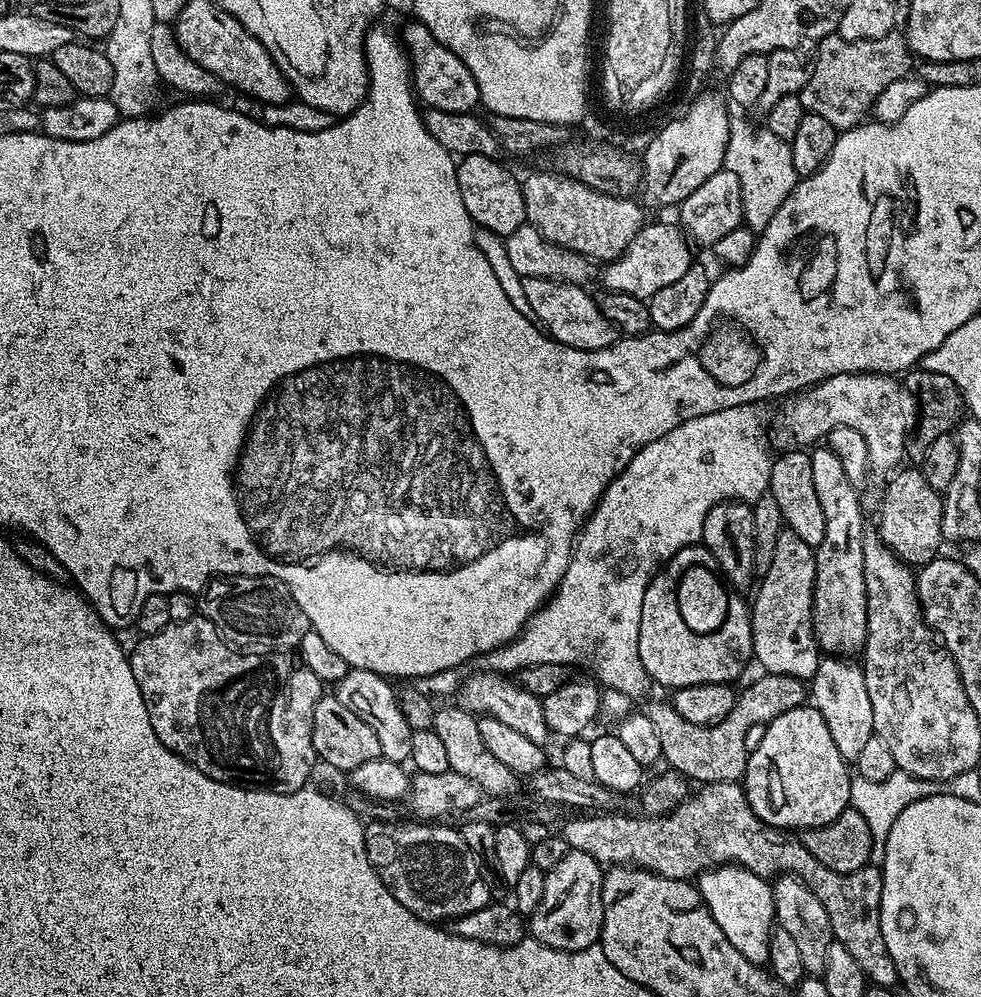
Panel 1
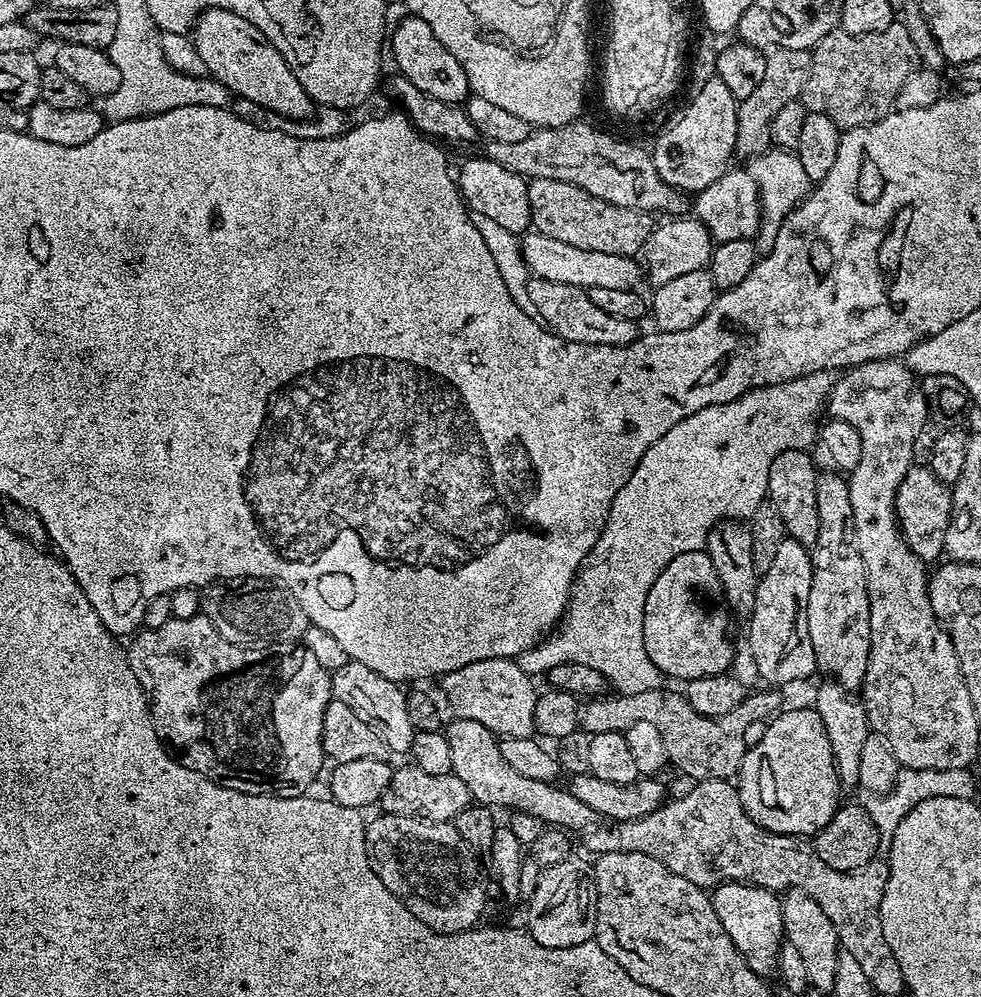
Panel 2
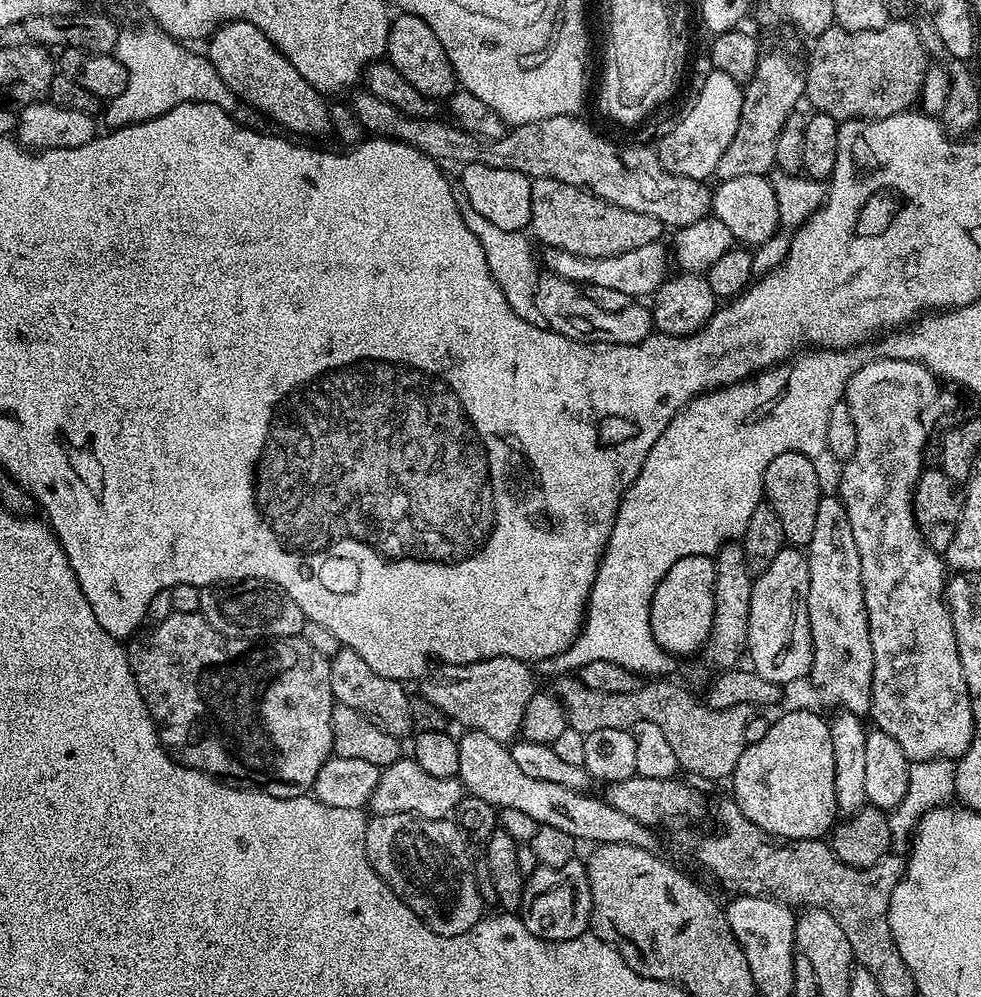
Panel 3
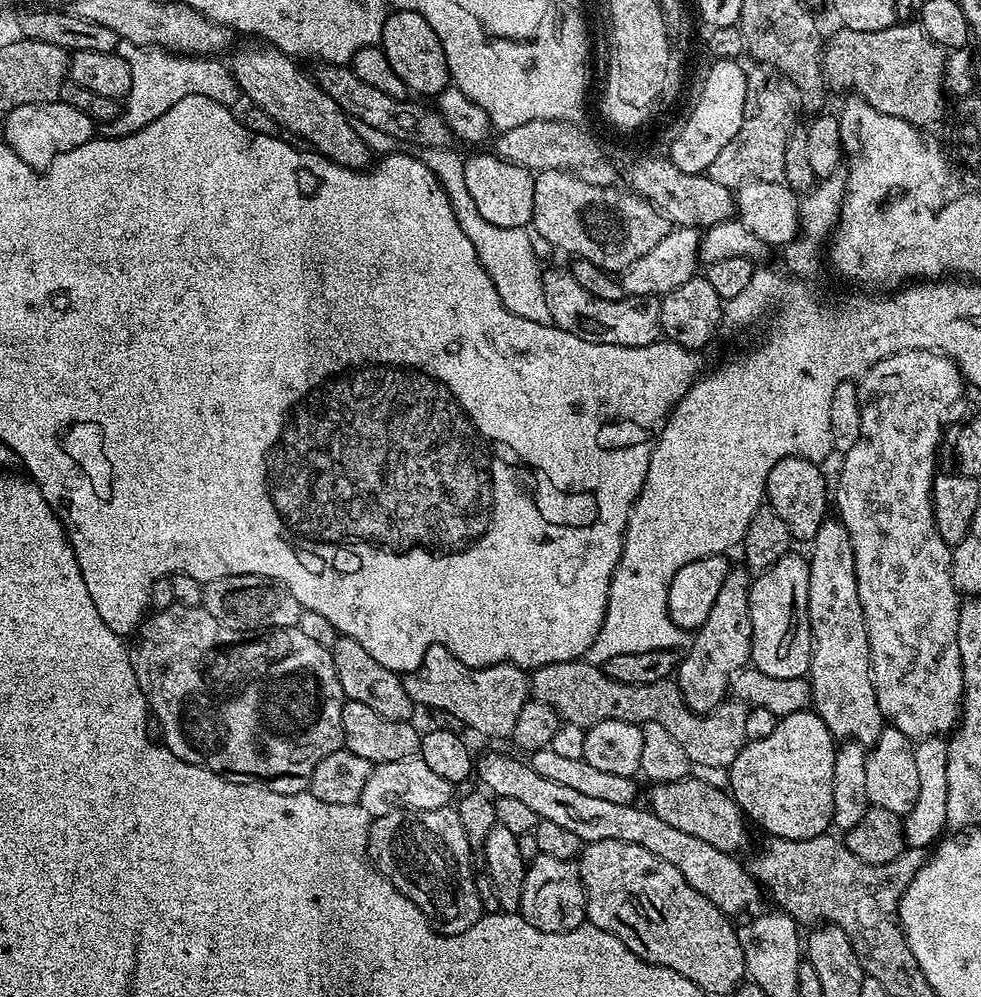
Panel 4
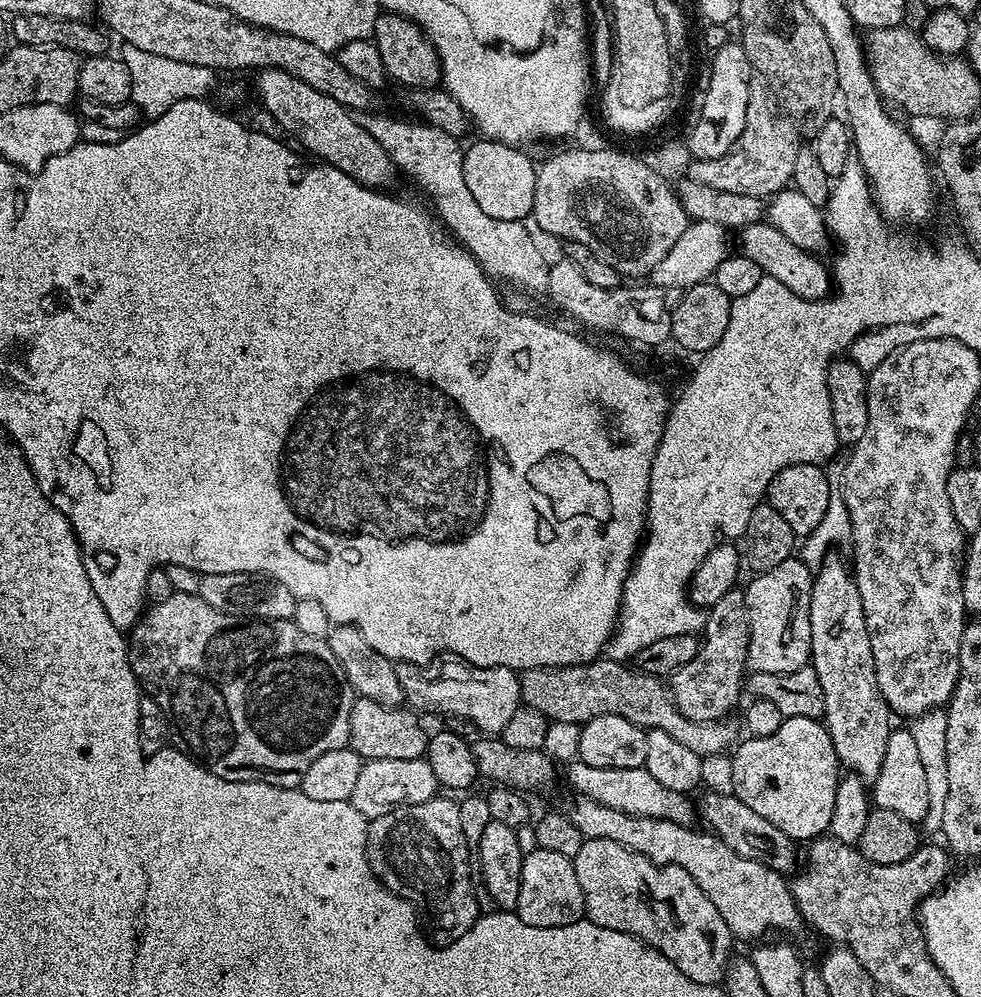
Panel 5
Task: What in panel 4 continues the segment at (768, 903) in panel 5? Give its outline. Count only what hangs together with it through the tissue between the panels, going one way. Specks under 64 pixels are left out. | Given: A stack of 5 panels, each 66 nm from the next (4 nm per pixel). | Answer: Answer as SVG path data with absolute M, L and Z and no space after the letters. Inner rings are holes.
M488 752L477 759L474 764L475 779L480 779L485 789L493 797L522 798L525 806L530 806L540 820L549 820L558 826L578 834L581 842L590 840L621 840L634 846L642 846L642 850L650 850L662 862L670 862L718 910L722 910L729 918L736 918L740 908L755 909L762 896L762 889L755 876L747 867L739 864L737 857L731 852L723 852L710 842L702 842L702 838L694 838L694 834L682 834L682 830L662 822L647 807L636 808L635 803L619 804L605 802L598 798L589 798L579 790L562 786L558 782L550 782L550 778L542 778L542 774L534 774L530 766L519 764L512 756L503 756L500 752Z

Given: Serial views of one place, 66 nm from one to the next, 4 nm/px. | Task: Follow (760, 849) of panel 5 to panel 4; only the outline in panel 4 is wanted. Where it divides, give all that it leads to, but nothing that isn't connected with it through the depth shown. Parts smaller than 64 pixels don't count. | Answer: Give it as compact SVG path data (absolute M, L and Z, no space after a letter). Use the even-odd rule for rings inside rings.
M695 778L652 784L649 787L646 804L662 822L682 830L682 834L694 834L694 838L702 838L702 842L710 842L710 846L718 850L740 854L752 840L751 834L748 833L750 821L735 798L723 787L721 788L708 780L695 780Z

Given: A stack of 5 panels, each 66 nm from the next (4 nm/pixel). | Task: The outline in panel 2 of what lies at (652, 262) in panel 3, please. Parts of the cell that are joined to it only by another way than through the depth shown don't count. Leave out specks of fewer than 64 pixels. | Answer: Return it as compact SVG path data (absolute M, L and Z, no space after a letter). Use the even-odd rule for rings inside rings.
M529 230L520 236L520 250L529 273L537 280L562 282L562 286L578 286L585 290L594 286L609 290L636 290L641 287L640 280L642 284L641 261L630 256L582 250L535 230Z

